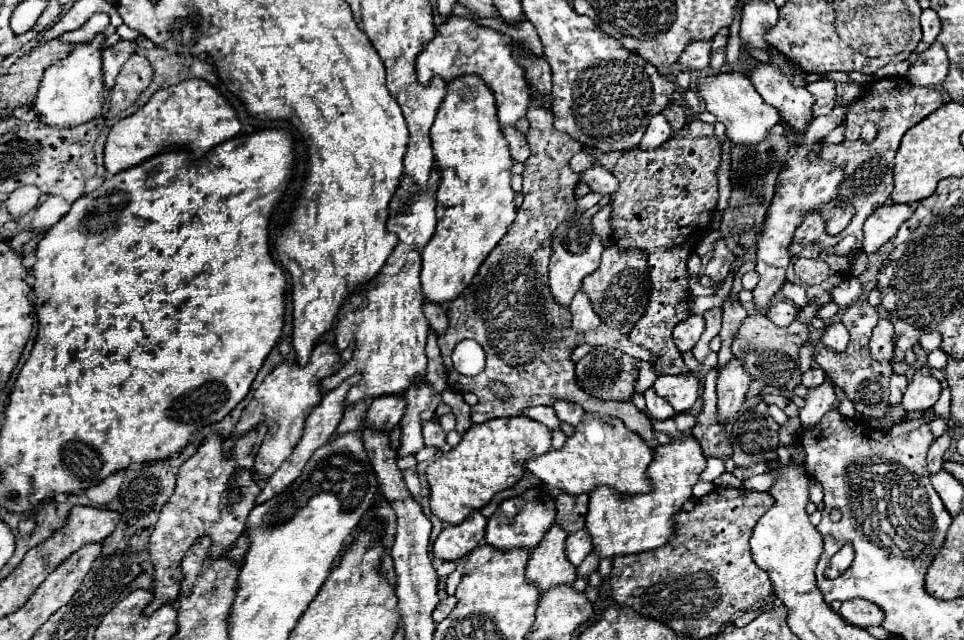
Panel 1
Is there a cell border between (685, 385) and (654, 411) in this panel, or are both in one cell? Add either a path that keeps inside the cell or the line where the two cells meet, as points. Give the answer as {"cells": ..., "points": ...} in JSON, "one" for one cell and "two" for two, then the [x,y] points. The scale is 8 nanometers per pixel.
{"cells":"two","points":[[652,387],[659,396],[669,401],[669,404],[675,409],[676,413]]}

